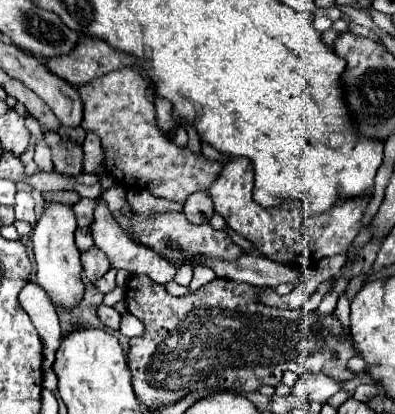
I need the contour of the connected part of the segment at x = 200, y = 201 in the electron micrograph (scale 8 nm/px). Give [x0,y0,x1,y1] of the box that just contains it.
[184,192,214,224]

